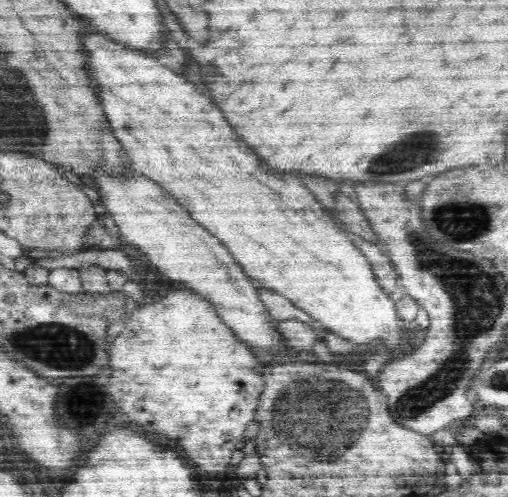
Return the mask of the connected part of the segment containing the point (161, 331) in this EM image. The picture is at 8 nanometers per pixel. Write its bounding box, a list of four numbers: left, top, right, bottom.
[107,289,264,474]

